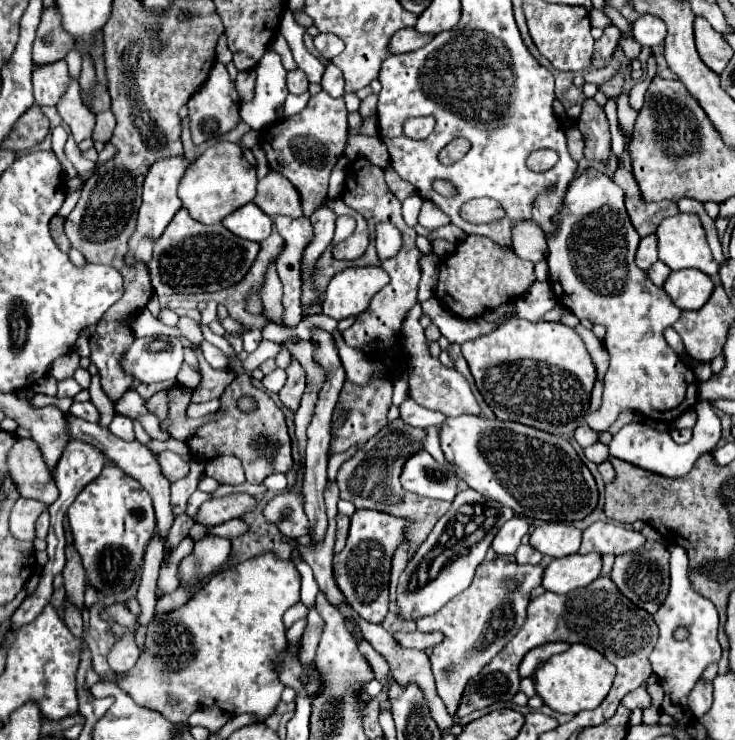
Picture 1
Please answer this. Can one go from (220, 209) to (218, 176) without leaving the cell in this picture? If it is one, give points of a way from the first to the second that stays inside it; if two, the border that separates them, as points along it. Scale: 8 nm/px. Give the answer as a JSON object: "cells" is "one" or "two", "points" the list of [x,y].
{"cells":"one","points":[[223,208]]}

